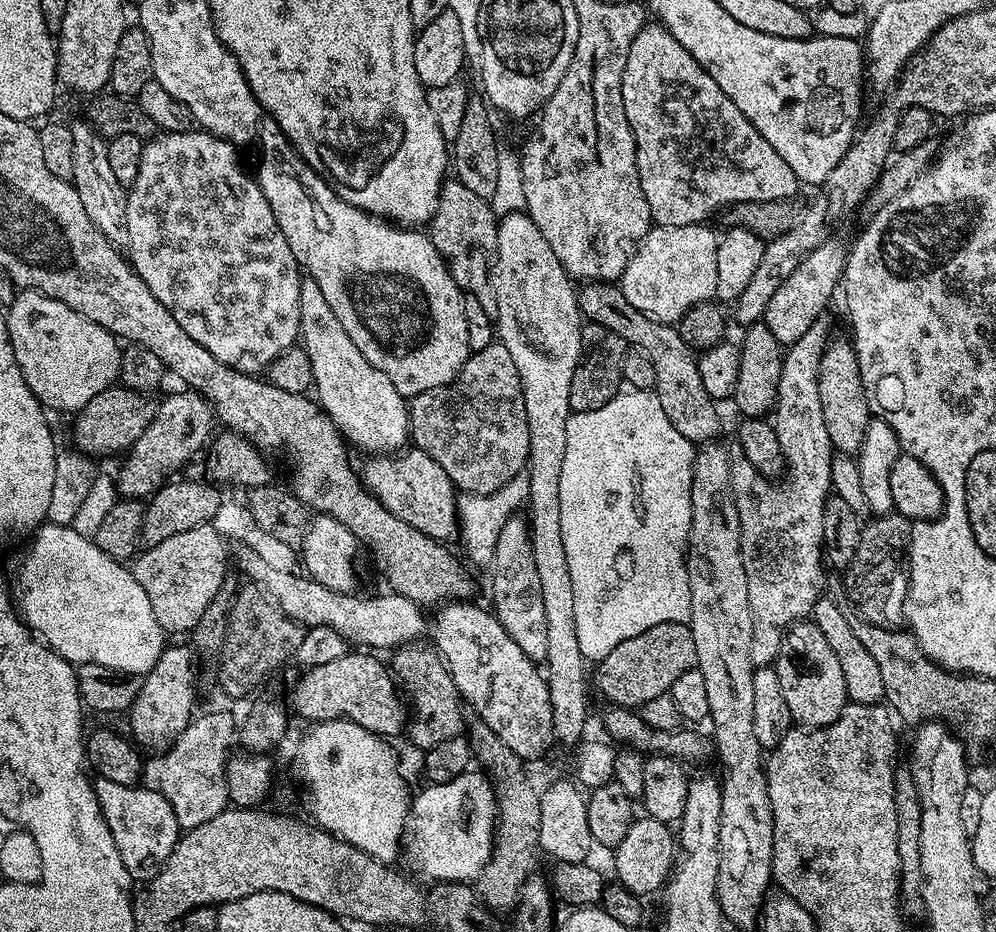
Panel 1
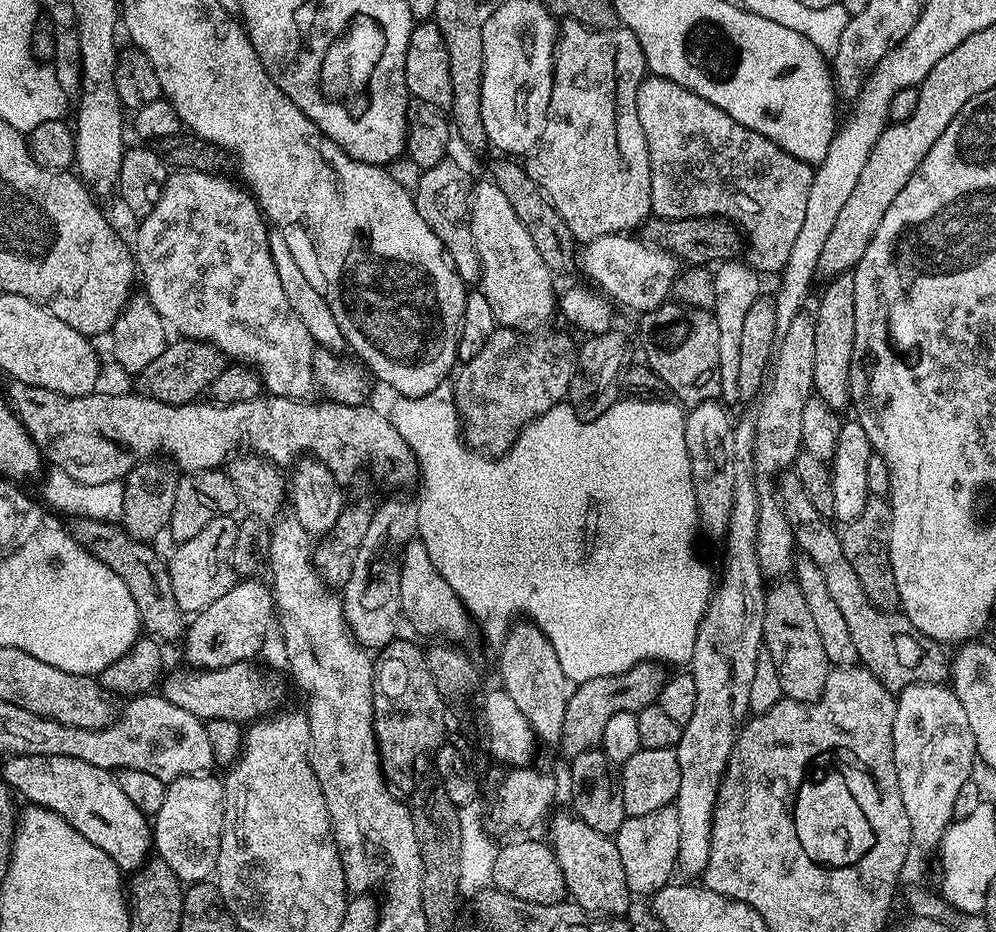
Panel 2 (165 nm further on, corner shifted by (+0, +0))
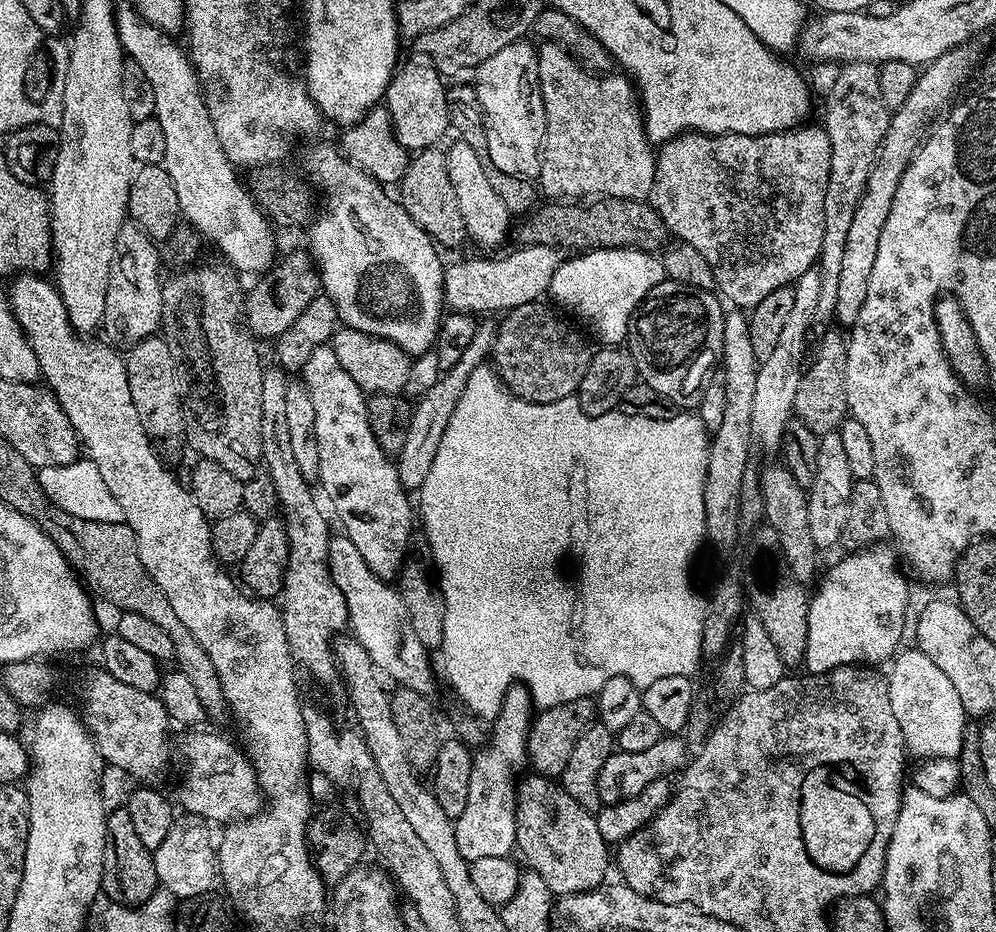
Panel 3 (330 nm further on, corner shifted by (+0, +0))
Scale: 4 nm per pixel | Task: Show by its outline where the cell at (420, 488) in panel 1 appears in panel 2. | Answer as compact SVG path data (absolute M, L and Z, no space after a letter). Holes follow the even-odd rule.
M9 383L6 399L12 405L22 426L30 434L34 446L38 446L41 457L51 467L64 470L74 481L86 486L100 486L103 483L123 481L128 472L138 462L156 458L161 452L169 456L181 473L201 472L211 468L219 469L225 463L227 452L244 447L249 453L263 457L277 466L295 465L305 454L311 454L321 460L336 475L337 480L352 480L364 467L368 467L378 479L392 490L400 490L403 484L416 484L418 469L416 459L410 446L398 434L391 419L364 404L346 406L345 404L312 404L311 399L291 400L285 396L269 396L261 394L250 398L250 402L234 402L219 405L215 402L200 404L167 404L155 400L153 396L135 394L136 396L119 396L116 392L97 390L89 396L63 396L54 390L46 390L38 386Z

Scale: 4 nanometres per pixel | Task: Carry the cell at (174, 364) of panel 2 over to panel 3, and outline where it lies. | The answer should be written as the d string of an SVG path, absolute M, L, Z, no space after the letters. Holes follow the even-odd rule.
M307 251L288 252L279 257L271 270L263 273L252 289L247 289L244 298L243 319L253 337L272 336L278 338L289 330L316 296L321 295L320 274L315 260Z

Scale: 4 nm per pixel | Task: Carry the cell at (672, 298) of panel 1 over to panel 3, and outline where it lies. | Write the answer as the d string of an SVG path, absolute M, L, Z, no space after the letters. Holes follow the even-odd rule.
M524 244L501 260L464 260L444 270L444 303L454 312L507 313L518 306L537 303L552 286L554 272L562 261L561 249L545 244Z

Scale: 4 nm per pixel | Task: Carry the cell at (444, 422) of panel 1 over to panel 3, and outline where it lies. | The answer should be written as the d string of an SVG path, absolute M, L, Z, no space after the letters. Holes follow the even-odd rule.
M544 302L511 309L503 320L490 360L508 391L519 400L545 404L573 395L579 389L592 361L593 349L566 321L559 320Z

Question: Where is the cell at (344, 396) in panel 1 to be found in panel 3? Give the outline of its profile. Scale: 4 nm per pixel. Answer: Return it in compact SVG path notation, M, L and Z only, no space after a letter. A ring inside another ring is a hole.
M122 6L116 8L116 25L118 26L118 38L124 47L125 57L138 66L142 66L142 71L146 73L146 79L150 81L150 86L154 86L154 106L156 107L155 119L162 130L166 133L166 158L163 167L166 174L170 174L170 182L174 182L174 191L178 193L178 206L181 217L184 217L205 239L210 238L216 243L217 248L224 256L223 259L237 273L256 272L263 274L273 267L278 260L276 252L276 236L273 225L267 216L260 211L259 204L251 192L248 191L245 181L240 180L237 169L226 158L226 150L222 142L218 142L218 134L214 130L212 115L208 109L209 101L204 100L200 93L202 81L192 66L189 55L175 44L173 37L144 21L135 8Z

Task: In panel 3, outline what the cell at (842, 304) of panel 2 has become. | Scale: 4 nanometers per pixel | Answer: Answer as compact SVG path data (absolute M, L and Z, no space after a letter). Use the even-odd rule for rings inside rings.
M961 46L923 65L914 82L914 90L910 90L906 102L902 102L902 106L898 106L891 113L888 129L868 175L866 190L858 202L858 210L854 210L854 219L850 222L850 231L842 257L842 271L838 273L838 296L834 298L832 311L835 322L844 326L858 322L858 314L866 303L866 289L870 286L870 270L874 270L874 258L878 256L878 238L882 238L882 226L886 226L890 206L894 206L894 194L898 194L898 182L902 182L902 174L916 156L930 125L957 99L956 91L971 74L974 68L974 56L969 50L969 47Z

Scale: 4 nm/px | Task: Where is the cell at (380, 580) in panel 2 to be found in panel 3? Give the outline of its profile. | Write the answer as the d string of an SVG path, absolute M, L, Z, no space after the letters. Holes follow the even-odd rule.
M481 321L475 330L474 339L470 346L466 346L462 358L453 368L447 369L439 378L433 381L431 387L426 389L415 401L410 426L406 430L406 443L395 457L394 463L398 470L398 478L406 490L419 490L430 475L430 466L434 466L434 458L438 455L438 446L442 446L442 434L446 432L446 426L450 424L450 414L454 414L454 406L458 406L458 398L462 396L462 390L466 388L466 378L474 374L479 364L485 363L491 357L492 347L496 341L499 327L497 323Z

